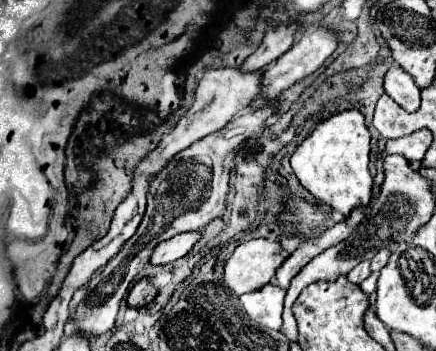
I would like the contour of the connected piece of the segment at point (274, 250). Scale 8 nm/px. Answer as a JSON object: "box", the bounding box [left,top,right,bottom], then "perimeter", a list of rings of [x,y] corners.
{"box":[224,239,288,295],"perimeter":[[[252,239],[236,247],[224,267],[224,281],[236,293],[244,295],[268,285],[278,267],[288,259],[288,251],[278,241]]]}

